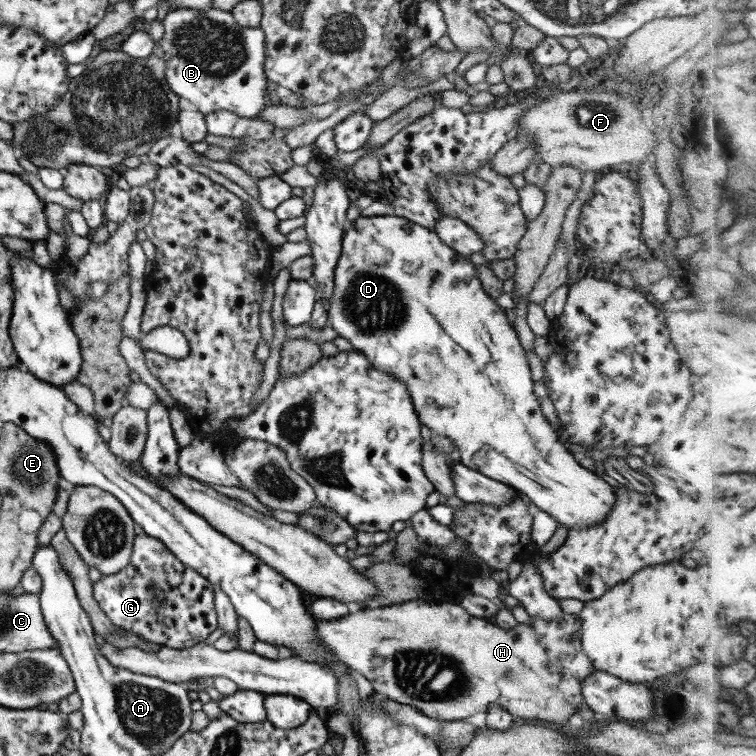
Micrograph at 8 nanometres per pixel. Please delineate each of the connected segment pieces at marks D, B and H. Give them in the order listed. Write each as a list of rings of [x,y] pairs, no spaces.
[[[398,215],[360,216],[354,220],[342,239],[341,253],[334,269],[334,294],[327,306],[327,313],[338,337],[350,341],[353,346],[352,350],[364,355],[376,370],[395,376],[405,383],[419,422],[433,433],[448,437],[455,444],[458,451],[458,462],[526,494],[542,512],[547,512],[556,522],[569,529],[586,528],[602,522],[613,509],[617,499],[615,490],[602,477],[594,473],[596,471],[595,460],[588,456],[576,458],[541,411],[539,400],[532,390],[534,381],[532,381],[527,362],[527,354],[520,345],[515,328],[508,324],[505,311],[484,291],[477,277],[477,267],[467,256],[461,255],[451,246],[444,244],[434,230],[424,228]]]
[[[174,8],[164,18],[163,25],[164,35],[156,43],[153,55],[164,59],[168,84],[179,98],[194,104],[204,114],[229,110],[251,119],[270,103],[263,69],[265,34],[260,26],[240,26],[227,10]]]
[[[409,600],[392,606],[379,606],[374,608],[360,609],[354,613],[348,613],[334,620],[319,619],[315,617],[315,630],[317,636],[325,648],[333,654],[337,662],[343,662],[349,670],[362,674],[366,680],[370,680],[372,688],[379,696],[392,699],[396,702],[409,704],[418,709],[430,718],[437,721],[462,721],[463,718],[470,718],[478,712],[488,712],[489,706],[497,704],[513,714],[517,720],[541,721],[546,724],[558,724],[566,728],[568,719],[580,710],[584,697],[582,696],[582,684],[584,679],[595,671],[594,665],[588,655],[583,651],[581,645],[581,618],[577,613],[562,613],[562,616],[554,620],[546,620],[542,617],[530,616],[530,622],[518,623],[511,629],[499,627],[496,623],[490,623],[484,617],[470,615],[460,604],[443,603],[437,600]]]

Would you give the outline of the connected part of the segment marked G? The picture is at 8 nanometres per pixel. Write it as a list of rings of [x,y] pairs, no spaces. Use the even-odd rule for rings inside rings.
[[[139,531],[134,537],[130,562],[127,565],[118,574],[103,575],[97,582],[92,582],[96,602],[99,602],[104,614],[116,626],[124,628],[146,641],[173,649],[190,648],[205,641],[216,630],[218,622],[213,585],[204,576],[178,560],[161,540]],[[153,596],[158,599],[163,598],[163,600],[153,605]]]

